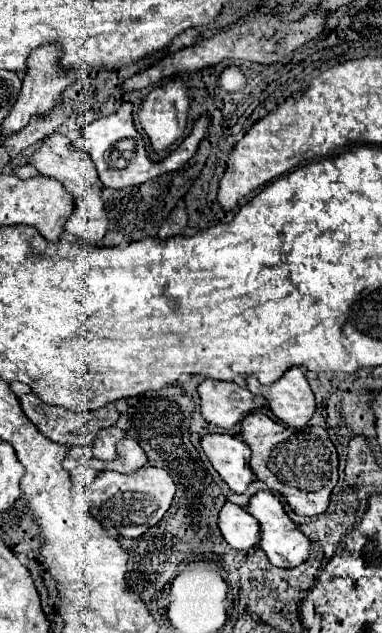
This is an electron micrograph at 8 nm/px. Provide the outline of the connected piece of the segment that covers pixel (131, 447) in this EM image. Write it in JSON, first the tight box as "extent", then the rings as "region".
{"extent":[88,438,148,472],"region":[[[122,438],[116,446],[116,460],[112,462],[98,462],[98,460],[90,460],[88,466],[96,468],[96,470],[116,470],[116,472],[134,472],[138,468],[142,468],[148,458],[144,454],[144,450],[138,446],[136,440],[130,438]]]}

